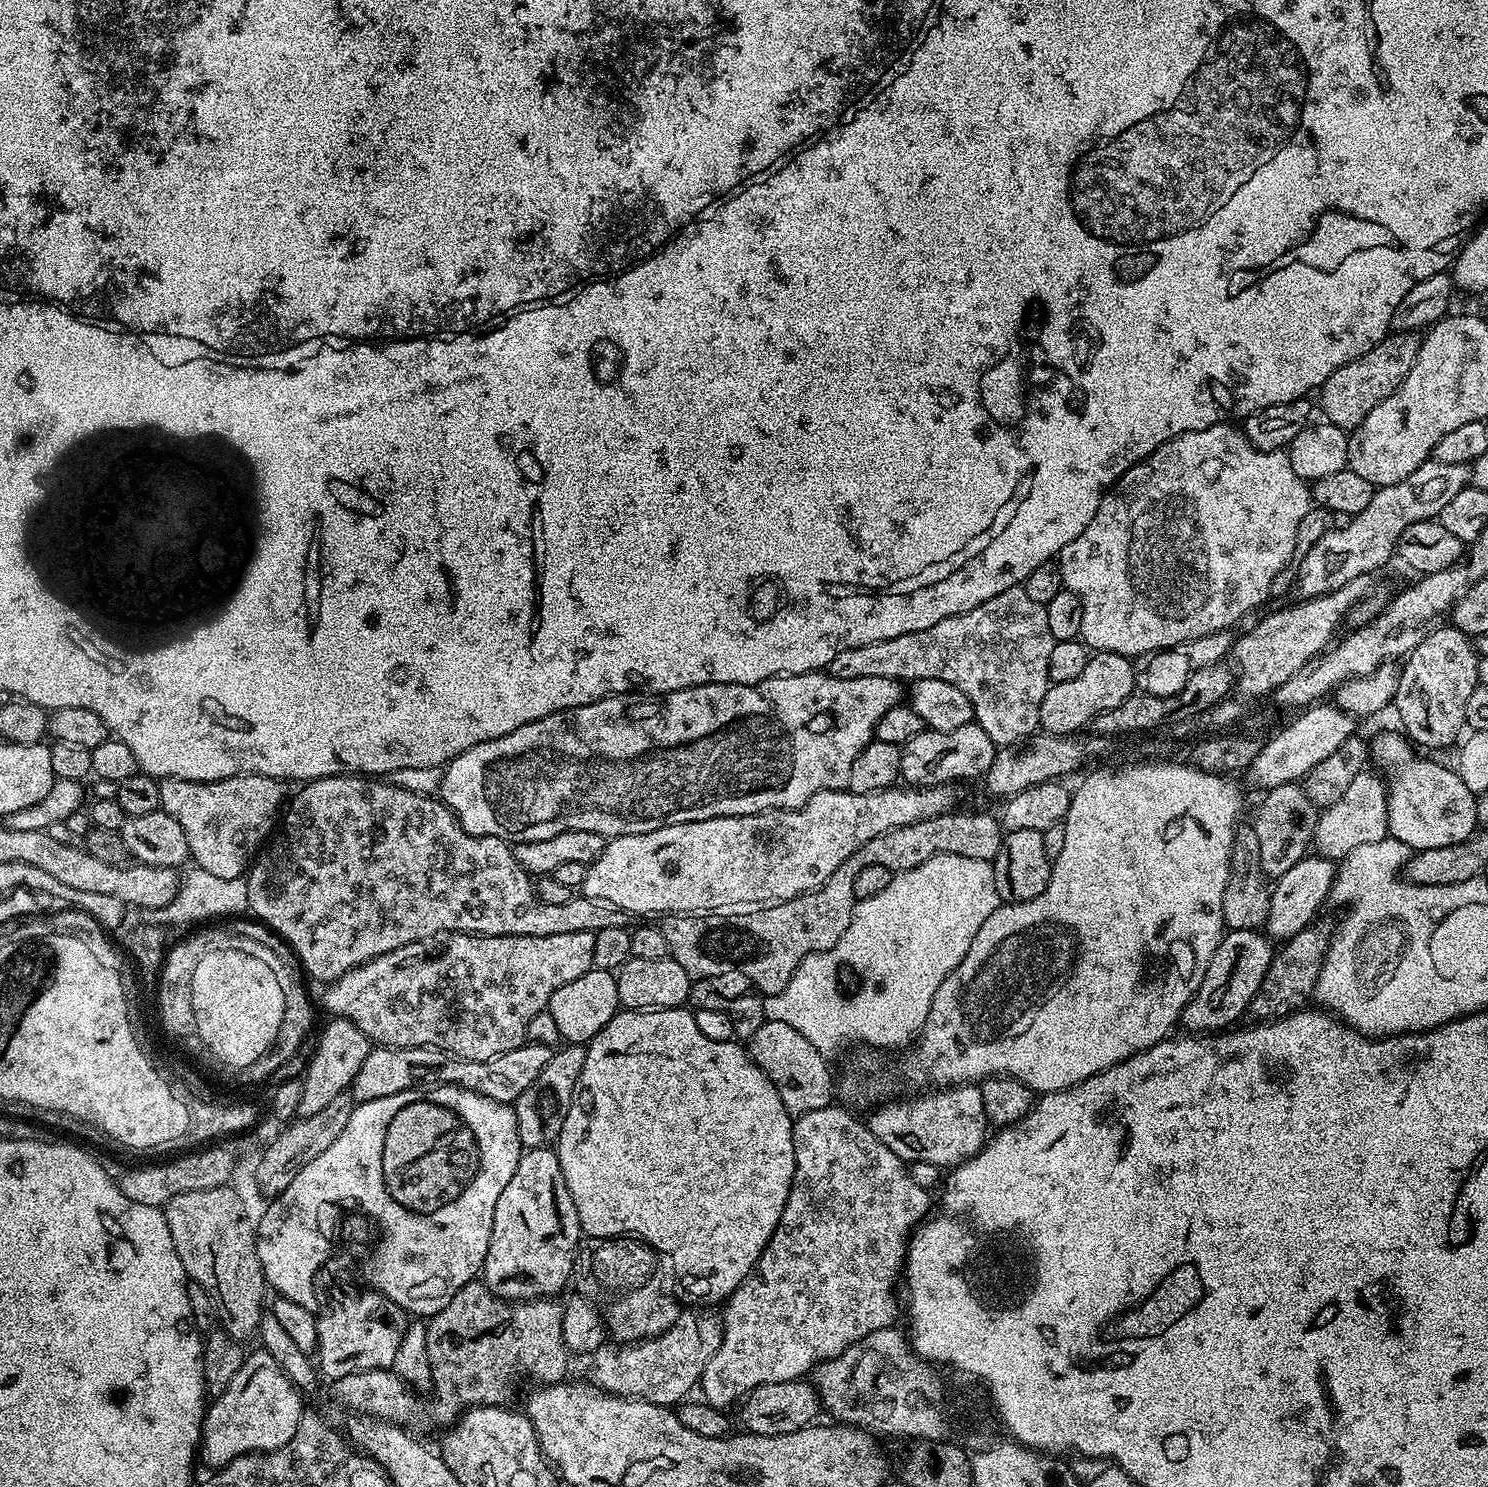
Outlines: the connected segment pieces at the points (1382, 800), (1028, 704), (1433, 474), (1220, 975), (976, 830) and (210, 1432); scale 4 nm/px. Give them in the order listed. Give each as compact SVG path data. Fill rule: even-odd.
M1365 770L1358 774L1358 778L1354 778L1354 782L1350 782L1346 794L1342 794L1342 798L1338 798L1338 802L1334 802L1334 806L1323 809L1317 815L1316 829L1312 834L1311 847L1327 860L1339 862L1354 850L1358 850L1358 846L1370 846L1370 842L1382 842L1387 839L1389 839L1389 834L1386 784L1383 779L1380 781L1371 770Z
M1017 586L1010 590L1002 590L1002 594L994 594L994 598L990 598L990 602L982 602L982 606L974 606L974 610L966 610L966 614L958 614L954 618L942 618L942 622L934 622L934 626L930 626L926 630L918 630L914 634L902 634L898 638L870 642L866 646L854 646L850 650L842 650L838 654L834 654L834 662L828 664L826 671L829 676L834 678L890 678L901 682L915 682L922 678L942 678L942 682L950 682L950 686L958 686L958 690L962 690L962 694L966 694L966 698L970 698L976 715L975 723L980 724L982 730L986 730L986 734L990 734L990 738L997 746L1003 746L1025 740L1040 728L1042 698L1046 698L1046 690L1050 683L1048 679L1050 650L1054 650L1056 641L1050 634L1050 622L1046 619L1044 605L1033 602L1026 595L1024 587Z
M1430 458L1418 470L1414 470L1402 482L1375 489L1372 500L1362 512L1355 514L1339 528L1333 527L1310 550L1300 563L1300 573L1296 576L1297 597L1309 600L1327 592L1346 586L1359 576L1372 576L1376 571L1396 556L1396 543L1402 538L1406 526L1439 517L1443 506L1458 494L1459 490L1471 483L1471 467L1462 463L1438 462Z
M1229 931L1220 939L1218 950L1214 950L1214 958L1210 958L1210 966L1206 966L1202 986L1198 986L1184 1007L1179 1023L1185 1024L1188 1027L1185 1029L1192 1034L1216 1034L1231 1029L1237 1023L1235 1020L1248 1012L1254 994L1258 994L1266 978L1273 955L1273 941L1263 931Z
M953 810L938 818L914 822L910 826L902 826L898 830L878 834L878 838L870 838L866 846L854 850L854 854L850 854L850 858L846 858L846 862L842 862L842 866L834 870L834 874L823 886L815 888L813 892L807 892L805 896L772 902L767 906L756 906L751 910L740 910L735 914L665 915L661 919L664 921L659 921L658 927L662 930L662 934L666 934L668 954L693 978L740 972L745 980L756 985L764 996L776 996L788 985L794 970L798 970L802 958L806 958L812 952L821 952L834 946L834 942L838 942L838 938L846 934L846 926L850 926L852 911L857 902L854 894L854 878L858 878L858 873L866 870L866 866L875 864L886 866L895 874L917 868L922 861L934 858L938 854L962 854L962 858L978 858L989 862L996 859L1000 843L1005 838L1001 821L997 817L995 820L988 812L960 811L964 810Z
M249 1351L230 1386L207 1405L204 1429L200 1432L199 1459L205 1460L209 1469L219 1470L234 1458L250 1452L273 1452L286 1446L294 1438L300 1417L306 1411L300 1399L300 1389L268 1352Z

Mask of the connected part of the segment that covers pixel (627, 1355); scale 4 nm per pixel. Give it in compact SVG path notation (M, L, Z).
M681 1311L674 1326L651 1340L638 1340L623 1346L605 1342L590 1356L591 1383L610 1395L646 1400L654 1405L671 1407L681 1403L688 1396L687 1392L699 1385L706 1362L714 1358L724 1333L721 1317L712 1313L715 1311L692 1311L696 1312Z

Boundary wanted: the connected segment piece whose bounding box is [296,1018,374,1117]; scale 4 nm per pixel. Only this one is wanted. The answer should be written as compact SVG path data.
M339 1018L329 1019L329 1024L320 1032L316 1040L316 1049L308 1060L308 1069L302 1075L302 1098L296 1107L296 1116L318 1114L330 1102L341 1099L351 1089L358 1070L362 1070L362 1062L366 1062L368 1052L374 1045L354 1022Z

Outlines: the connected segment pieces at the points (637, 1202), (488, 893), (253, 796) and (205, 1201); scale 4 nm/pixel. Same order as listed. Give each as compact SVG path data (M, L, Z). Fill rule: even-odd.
M684 1006L621 1010L614 1018L610 1018L610 1022L598 1030L598 1034L588 1041L584 1049L586 1062L582 1062L582 1074L578 1074L574 1098L570 1102L570 1110L566 1110L566 1122L562 1122L554 1151L566 1178L566 1190L570 1190L570 1198L574 1198L574 1210L578 1210L580 1231L585 1237L635 1238L657 1253L665 1252L686 1299L693 1300L696 1306L720 1306L736 1293L740 1283L752 1273L782 1218L796 1169L792 1141L793 1117L789 1116L774 1082L762 1074L760 1067L748 1055L747 1047L732 1038L711 1040L700 1029L695 1018Z
M341 774L323 776L297 787L300 789L297 790L292 805L290 805L290 800L283 813L282 823L279 825L280 833L278 833L278 828L275 833L276 841L274 841L275 836L271 841L272 849L268 853L265 851L251 865L247 873L248 912L289 945L291 955L296 960L300 959L299 967L305 973L308 971L314 979L324 980L323 982L337 980L342 973L349 972L360 964L365 964L367 960L373 960L375 956L390 954L390 950L410 946L410 942L418 942L427 936L438 936L441 932L468 932L471 936L549 936L550 934L574 934L575 932L595 934L605 930L606 927L629 927L629 913L620 908L611 907L601 900L586 898L583 894L573 895L572 900L566 902L566 906L546 906L546 902L542 902L536 896L533 877L520 865L509 841L500 840L496 836L471 836L469 832L462 830L462 826L456 820L456 815L444 805L443 800L436 796L414 794L394 783L383 784L384 782L380 778L369 779L364 774Z
M245 774L211 780L209 784L170 778L159 781L159 785L163 807L180 808L178 816L189 841L200 839L199 868L218 878L241 878L249 871L254 857L261 851L260 843L269 839L285 803L285 785L269 776Z
M228 1184L187 1191L186 1194L178 1194L168 1200L164 1205L163 1214L184 1272L193 1283L202 1286L217 1300L217 1317L221 1327L241 1342L246 1342L250 1337L253 1339L259 1331L264 1313L262 1302L268 1287L257 1256L255 1223L248 1218L241 1196Z

